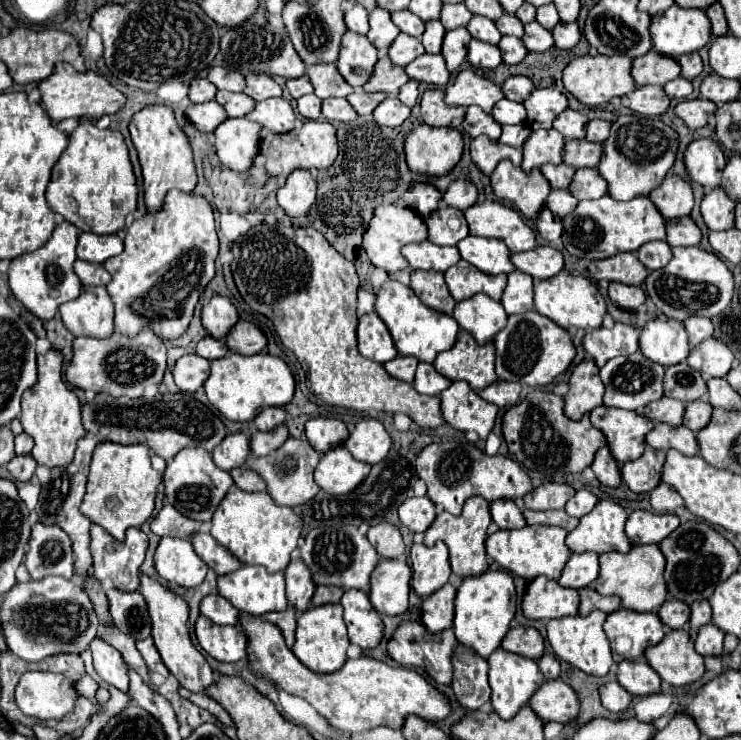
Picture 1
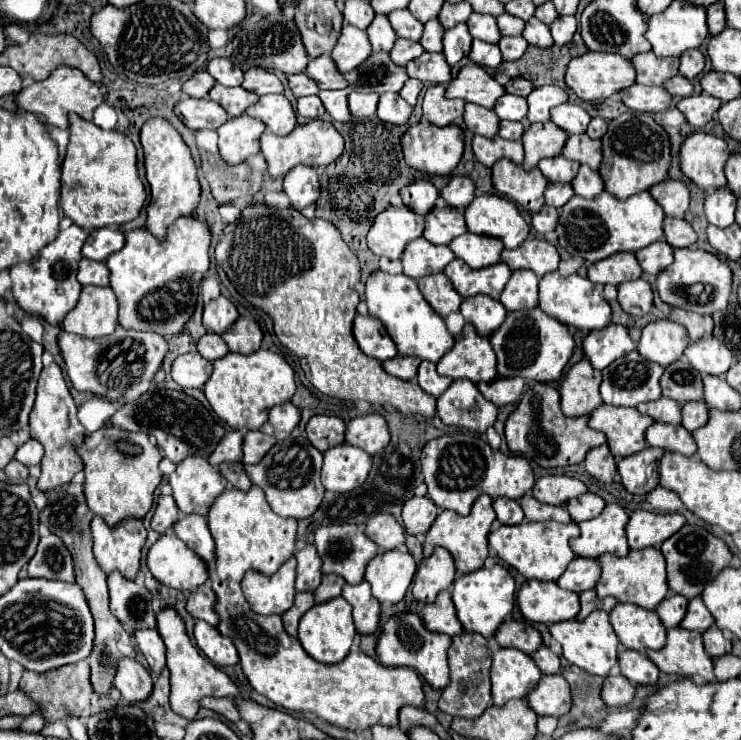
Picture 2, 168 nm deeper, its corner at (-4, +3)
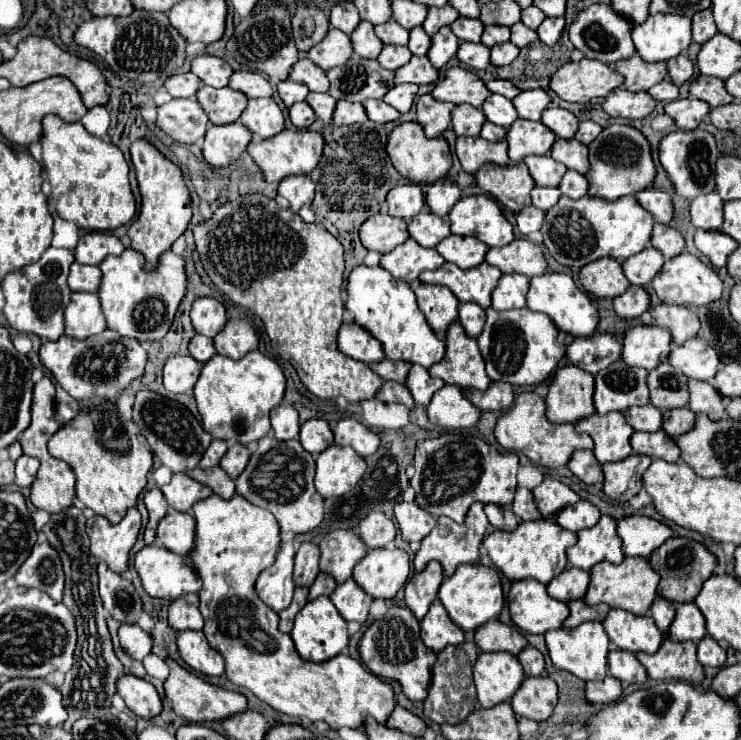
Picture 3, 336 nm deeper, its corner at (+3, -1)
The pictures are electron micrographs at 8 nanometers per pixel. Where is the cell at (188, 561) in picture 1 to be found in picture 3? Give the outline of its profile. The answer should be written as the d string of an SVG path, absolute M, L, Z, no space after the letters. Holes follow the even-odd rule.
M144 546L136 554L134 566L146 594L152 598L176 600L182 594L202 588L202 580L194 568L188 566L182 556L162 546Z

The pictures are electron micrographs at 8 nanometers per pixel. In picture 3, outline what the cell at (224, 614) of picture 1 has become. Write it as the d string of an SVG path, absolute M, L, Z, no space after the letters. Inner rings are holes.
M184 594L182 598L174 600L168 608L168 624L178 632L202 630L204 620L198 610L198 594Z

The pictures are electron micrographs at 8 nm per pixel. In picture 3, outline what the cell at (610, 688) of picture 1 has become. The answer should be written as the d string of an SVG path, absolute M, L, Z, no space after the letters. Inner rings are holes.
M608 676L604 680L586 682L586 700L590 704L610 704L616 702L622 696L622 684L620 680Z

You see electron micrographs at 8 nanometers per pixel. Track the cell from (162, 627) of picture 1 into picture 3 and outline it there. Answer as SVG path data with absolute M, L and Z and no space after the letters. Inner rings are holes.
M166 660L166 664L170 666L170 676L164 682L164 690L178 716L188 718L190 722L222 722L226 718L232 718L234 714L242 714L248 710L248 700L240 692L208 684L188 668L178 666L174 660Z

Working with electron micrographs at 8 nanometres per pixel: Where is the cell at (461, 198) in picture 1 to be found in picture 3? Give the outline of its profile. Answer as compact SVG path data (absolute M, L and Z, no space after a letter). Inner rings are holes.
M438 180L434 182L428 192L426 192L426 204L430 208L432 214L438 216L446 216L450 212L450 208L460 200L460 188L450 182L450 180Z

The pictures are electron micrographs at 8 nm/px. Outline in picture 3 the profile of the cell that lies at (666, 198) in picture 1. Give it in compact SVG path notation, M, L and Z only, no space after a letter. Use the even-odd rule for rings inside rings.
M646 188L642 192L636 194L636 200L640 202L640 206L644 210L648 210L652 214L652 218L656 222L662 222L662 224L668 224L672 220L672 200L666 192L662 190L656 190L656 188Z

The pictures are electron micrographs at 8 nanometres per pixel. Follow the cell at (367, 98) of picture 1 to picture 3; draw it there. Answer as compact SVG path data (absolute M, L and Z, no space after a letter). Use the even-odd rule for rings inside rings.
M338 100L336 102L336 110L332 116L332 124L334 126L350 126L350 124L362 124L366 122L366 110L362 104L354 104L354 102L346 102L346 100Z

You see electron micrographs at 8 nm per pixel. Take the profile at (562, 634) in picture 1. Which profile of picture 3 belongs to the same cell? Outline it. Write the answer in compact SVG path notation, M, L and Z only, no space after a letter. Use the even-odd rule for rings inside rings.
M584 622L578 628L550 630L550 632L546 632L546 646L548 646L548 652L550 652L550 660L556 668L570 672L584 682L602 680L608 674L606 656L608 656L610 640L606 638L604 626L600 622Z

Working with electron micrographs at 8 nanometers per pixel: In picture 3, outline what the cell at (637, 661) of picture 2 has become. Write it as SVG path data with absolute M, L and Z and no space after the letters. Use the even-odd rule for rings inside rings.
M612 650L608 654L608 670L610 670L610 676L614 676L622 682L642 684L648 678L646 670L638 662L638 658L630 652L624 652L624 650Z

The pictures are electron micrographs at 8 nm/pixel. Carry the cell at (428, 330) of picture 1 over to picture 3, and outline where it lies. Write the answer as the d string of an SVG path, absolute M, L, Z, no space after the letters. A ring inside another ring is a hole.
M356 266L346 284L346 308L352 312L356 324L364 326L384 348L388 360L404 360L410 364L420 364L430 368L430 358L434 364L444 356L444 342L436 338L432 328L426 324L424 314L416 306L416 296L406 282L396 280L388 270L380 266Z

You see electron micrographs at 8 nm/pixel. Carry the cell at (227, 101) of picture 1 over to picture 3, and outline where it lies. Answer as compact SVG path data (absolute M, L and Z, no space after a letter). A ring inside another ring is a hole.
M202 86L202 88L198 88L196 98L198 98L202 110L208 114L208 120L216 126L236 122L248 102L248 98L242 92L236 92L228 86L224 86L224 88Z

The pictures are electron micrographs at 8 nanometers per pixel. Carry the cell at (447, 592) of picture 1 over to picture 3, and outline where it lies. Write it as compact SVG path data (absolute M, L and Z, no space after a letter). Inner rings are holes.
M438 600L432 602L428 614L420 622L420 628L422 628L422 642L434 652L440 652L450 644L458 646L466 642L464 630L458 630L458 626L454 626L454 622L450 620L450 616L446 614L444 606Z

